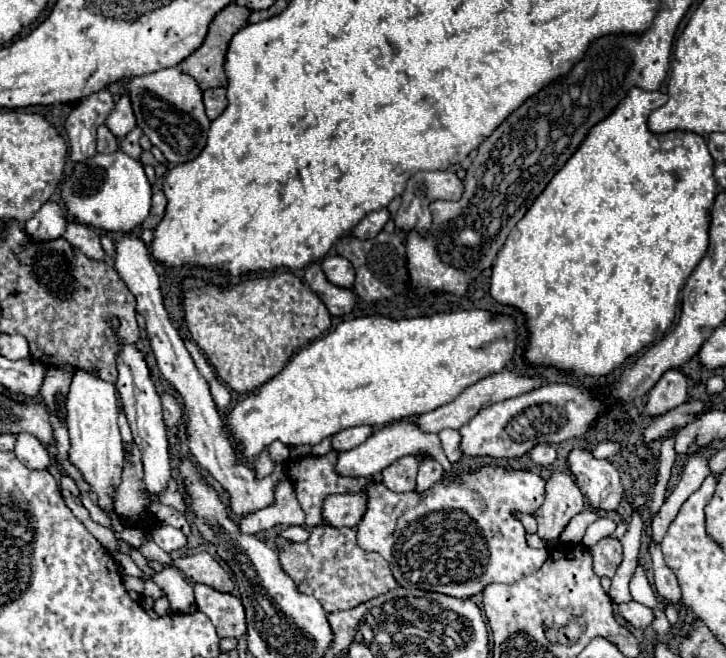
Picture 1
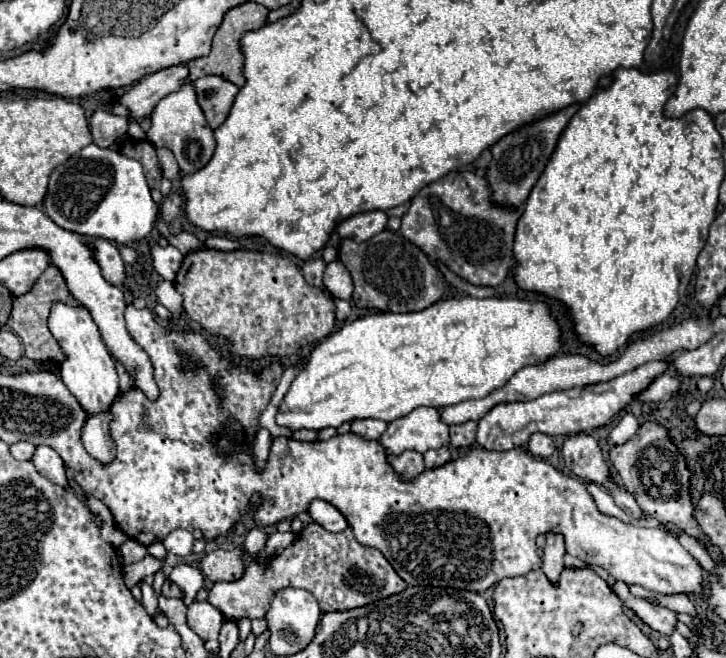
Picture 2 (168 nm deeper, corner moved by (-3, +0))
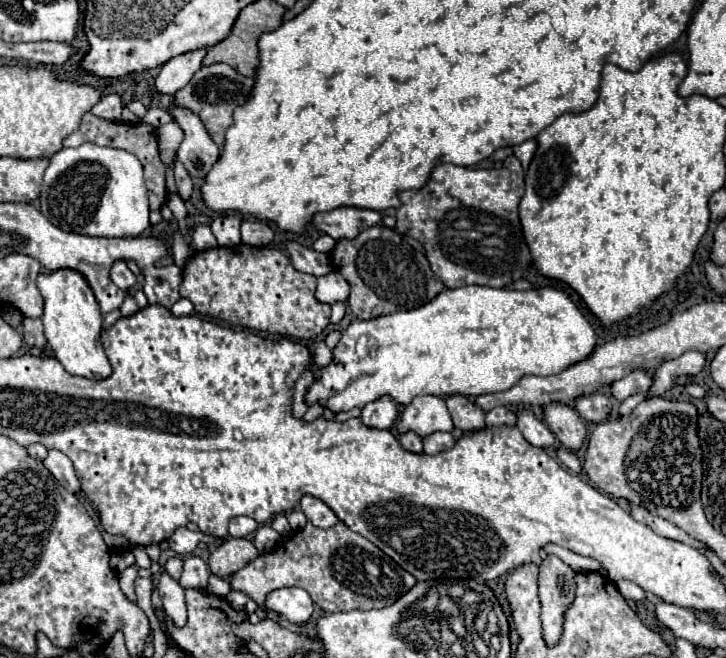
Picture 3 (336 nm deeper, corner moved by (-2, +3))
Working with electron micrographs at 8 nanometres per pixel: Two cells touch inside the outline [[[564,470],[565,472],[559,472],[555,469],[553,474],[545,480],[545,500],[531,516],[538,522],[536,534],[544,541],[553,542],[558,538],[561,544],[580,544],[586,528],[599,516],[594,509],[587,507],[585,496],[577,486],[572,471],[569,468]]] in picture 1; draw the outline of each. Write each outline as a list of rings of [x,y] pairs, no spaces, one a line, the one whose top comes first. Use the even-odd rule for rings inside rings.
[[[564,468],[564,470],[565,472],[559,472],[558,469],[555,469],[553,474],[545,480],[545,500],[531,514],[536,522],[538,522],[536,534],[544,541],[553,542],[555,539],[559,539],[560,534],[566,529],[566,525],[570,522],[570,519],[587,508],[585,496],[577,486],[572,471],[569,468]]]
[[[586,508],[583,512],[580,512],[570,519],[570,522],[566,525],[566,529],[562,531],[559,536],[561,544],[580,544],[582,543],[586,528],[592,522],[595,522],[599,518],[596,511],[591,508]]]

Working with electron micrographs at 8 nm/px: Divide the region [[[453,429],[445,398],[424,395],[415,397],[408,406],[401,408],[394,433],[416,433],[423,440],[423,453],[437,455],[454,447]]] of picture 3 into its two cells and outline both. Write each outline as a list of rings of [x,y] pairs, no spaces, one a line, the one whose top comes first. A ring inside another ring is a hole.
[[[434,395],[415,397],[401,413],[394,426],[396,435],[412,431],[422,440],[436,432],[452,432],[453,421],[445,403],[445,398]]]
[[[436,432],[423,440],[423,453],[437,455],[452,449],[456,443],[456,435],[452,432]]]

